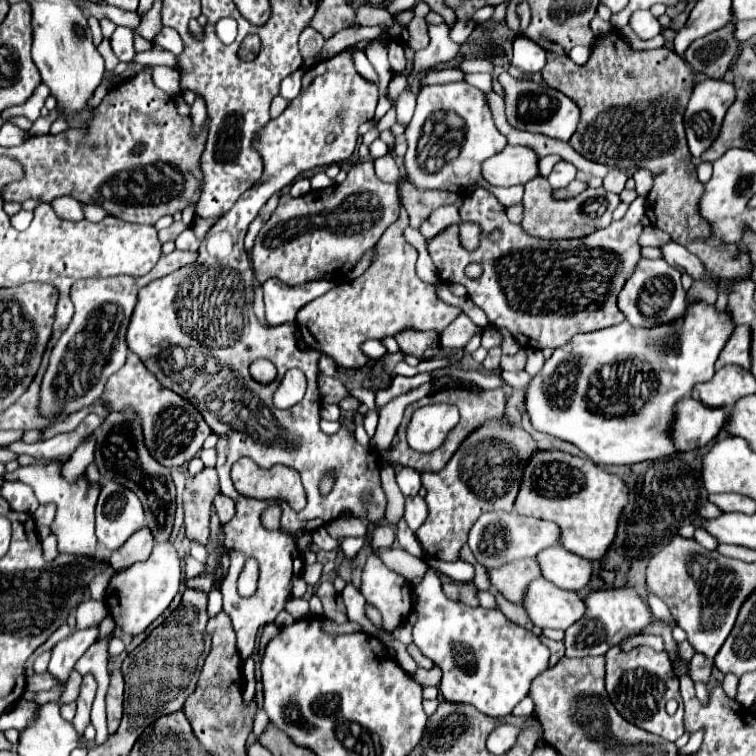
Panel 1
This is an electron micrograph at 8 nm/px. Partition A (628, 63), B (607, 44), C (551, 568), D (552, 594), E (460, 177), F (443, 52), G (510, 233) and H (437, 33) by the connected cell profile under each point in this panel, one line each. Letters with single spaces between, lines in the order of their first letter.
A B
C
D
E
F H
G

